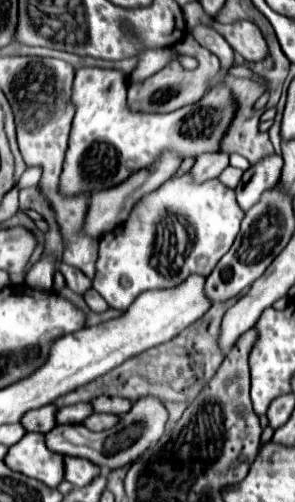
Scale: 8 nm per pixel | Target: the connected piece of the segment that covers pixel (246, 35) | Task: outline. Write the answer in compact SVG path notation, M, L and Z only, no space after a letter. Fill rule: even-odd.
M234 22L234 24L228 24L228 26L220 26L218 32L246 60L258 62L268 54L266 40L260 34L258 26L252 24L252 22Z

